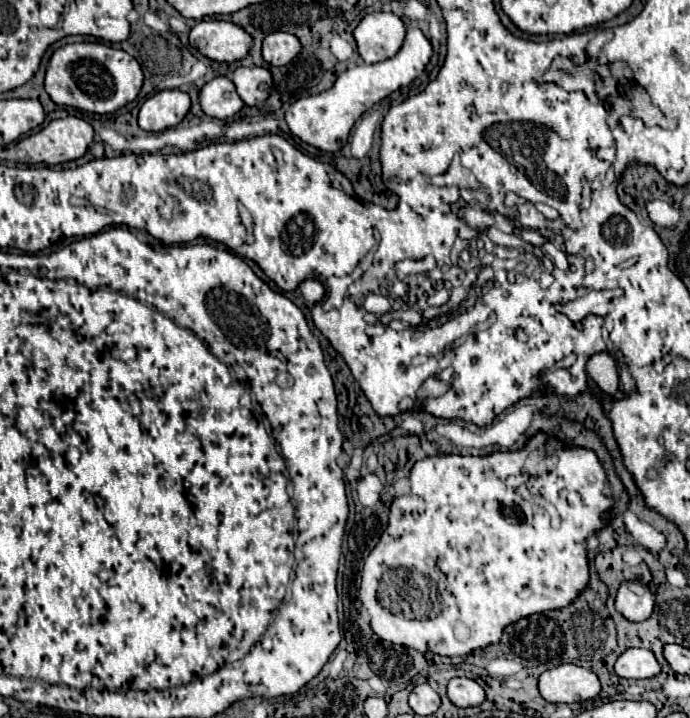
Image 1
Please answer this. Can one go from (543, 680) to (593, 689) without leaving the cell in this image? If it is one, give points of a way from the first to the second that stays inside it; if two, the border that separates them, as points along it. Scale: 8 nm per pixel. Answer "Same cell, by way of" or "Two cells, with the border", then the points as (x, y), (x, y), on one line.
Same cell, by way of (568, 685)

